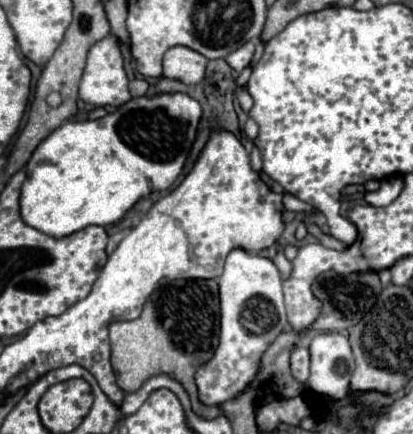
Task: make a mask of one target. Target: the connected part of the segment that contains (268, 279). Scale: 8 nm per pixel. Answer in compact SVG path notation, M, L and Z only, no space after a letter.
M233 249L225 259L225 271L219 277L221 299L221 335L219 347L205 367L197 369L197 387L201 401L221 405L239 395L255 377L263 351L287 325L281 275L271 259Z

